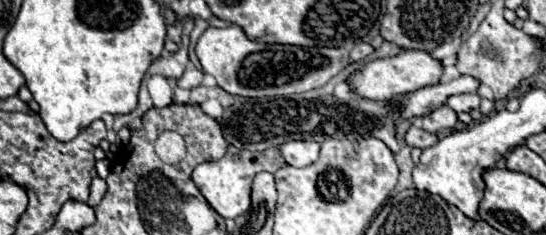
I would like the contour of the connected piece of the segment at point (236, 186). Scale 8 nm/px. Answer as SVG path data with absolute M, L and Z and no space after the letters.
M229 146L225 156L213 162L203 162L193 170L193 182L205 196L209 206L223 218L237 218L245 214L251 206L251 180L257 172L277 172L287 166L277 148L267 148L265 152L239 150Z

